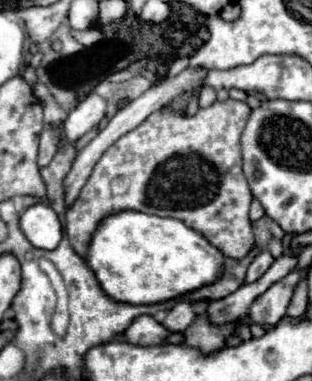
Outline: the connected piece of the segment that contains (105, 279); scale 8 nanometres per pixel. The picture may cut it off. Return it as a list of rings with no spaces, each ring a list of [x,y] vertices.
[[[121,211],[101,221],[101,225],[91,237],[89,255],[85,261],[95,271],[101,289],[111,299],[131,305],[151,305],[175,299],[179,295],[191,293],[195,289],[201,289],[203,285],[213,283],[213,279],[221,275],[221,263],[225,263],[225,255],[217,247],[213,247],[199,231],[193,231],[179,219],[165,219],[139,211]]]

